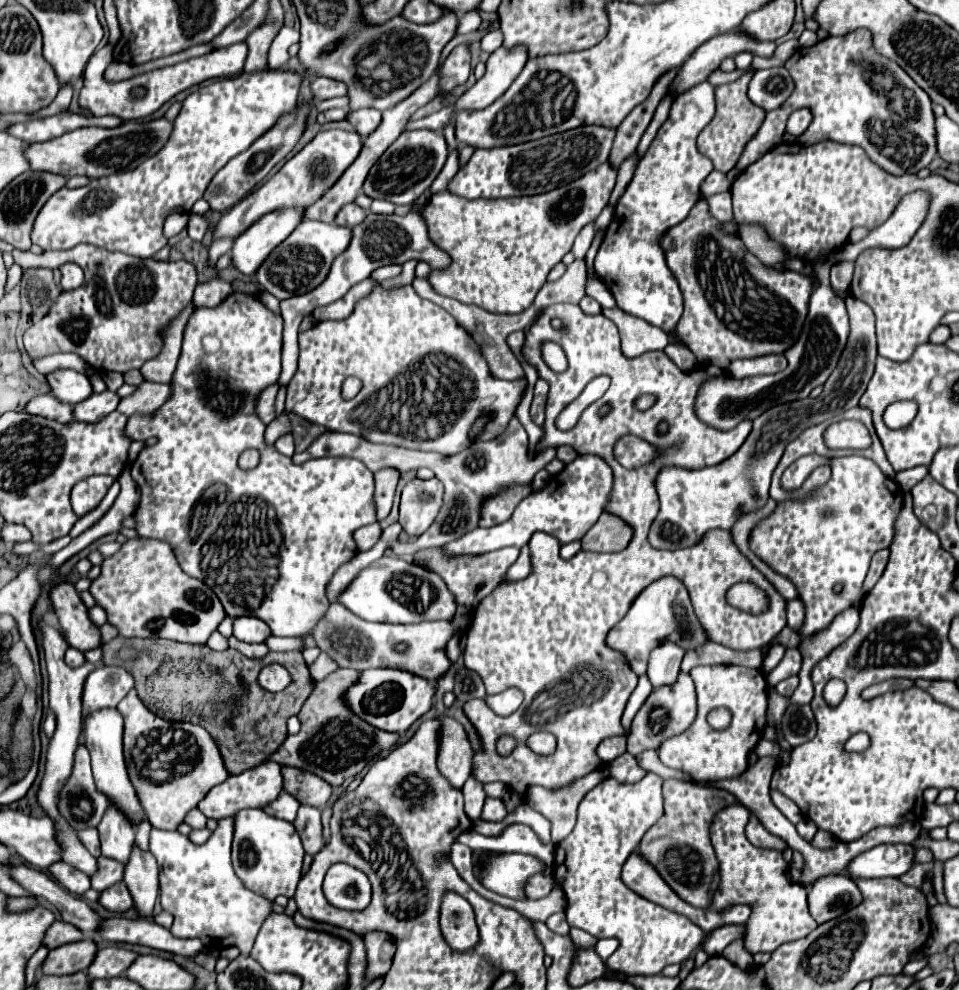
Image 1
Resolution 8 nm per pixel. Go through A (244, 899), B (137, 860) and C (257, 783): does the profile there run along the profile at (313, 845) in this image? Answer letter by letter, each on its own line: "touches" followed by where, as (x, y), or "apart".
A: apart
B: apart
C: apart

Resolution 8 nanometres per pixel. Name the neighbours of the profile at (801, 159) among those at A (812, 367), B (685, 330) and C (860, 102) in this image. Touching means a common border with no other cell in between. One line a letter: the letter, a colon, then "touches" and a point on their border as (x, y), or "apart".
A: touches (822, 257)
B: touches (726, 233)
C: touches (853, 145)

